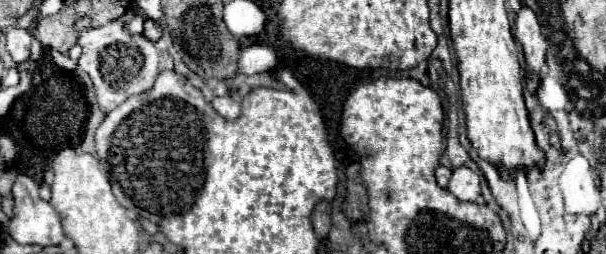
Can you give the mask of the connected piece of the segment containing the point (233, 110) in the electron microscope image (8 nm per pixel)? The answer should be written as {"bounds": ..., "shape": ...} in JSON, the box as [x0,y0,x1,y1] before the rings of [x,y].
{"bounds":[211,95,241,121],"shape":[[[225,95],[225,97],[215,97],[215,99],[211,101],[211,105],[213,105],[213,109],[215,109],[221,117],[225,117],[227,121],[233,121],[233,119],[237,119],[237,117],[241,115],[241,105],[235,103],[229,95]]]}

